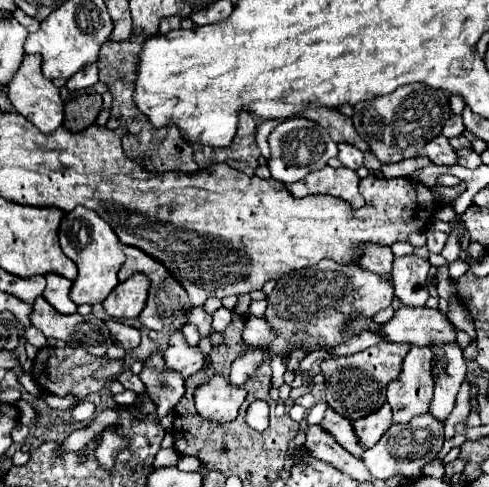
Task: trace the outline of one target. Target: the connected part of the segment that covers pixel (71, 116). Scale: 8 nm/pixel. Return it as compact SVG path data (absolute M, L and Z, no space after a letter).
M79 94L65 104L65 122L63 126L71 132L81 132L91 126L103 106L99 94Z

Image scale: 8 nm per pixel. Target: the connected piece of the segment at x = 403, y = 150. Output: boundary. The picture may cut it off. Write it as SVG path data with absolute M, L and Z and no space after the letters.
M425 84L401 86L391 94L361 102L353 110L353 128L383 164L413 158L427 142L441 134L445 122L451 116L449 94L435 88L427 88Z

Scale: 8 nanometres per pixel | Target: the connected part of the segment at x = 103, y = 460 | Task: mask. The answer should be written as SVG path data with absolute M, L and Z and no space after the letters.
M109 428L107 432L101 434L101 442L99 442L97 450L95 450L95 456L97 456L97 460L99 460L99 464L103 468L111 468L113 462L115 462L117 452L123 450L125 446L127 446L127 440L117 436L117 432L113 428Z

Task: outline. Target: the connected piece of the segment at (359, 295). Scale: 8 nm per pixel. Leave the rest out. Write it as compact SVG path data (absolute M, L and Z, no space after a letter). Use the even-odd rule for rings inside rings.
M323 260L317 266L309 266L297 272L291 272L277 280L275 290L267 298L269 306L265 312L265 318L269 324L277 330L277 338L263 348L253 348L245 356L237 358L231 366L231 384L233 386L243 386L247 378L257 370L257 366L263 362L265 354L281 354L283 358L289 356L295 348L301 346L313 346L321 336L327 338L327 346L339 346L341 340L341 330L347 324L349 312L359 312L365 318L373 318L379 310L387 308L393 302L393 286L389 280L379 278L377 274L363 270L357 264L343 266L333 260ZM309 316L309 318L301 318ZM295 332L307 332L309 338L301 344L291 346L291 336Z

